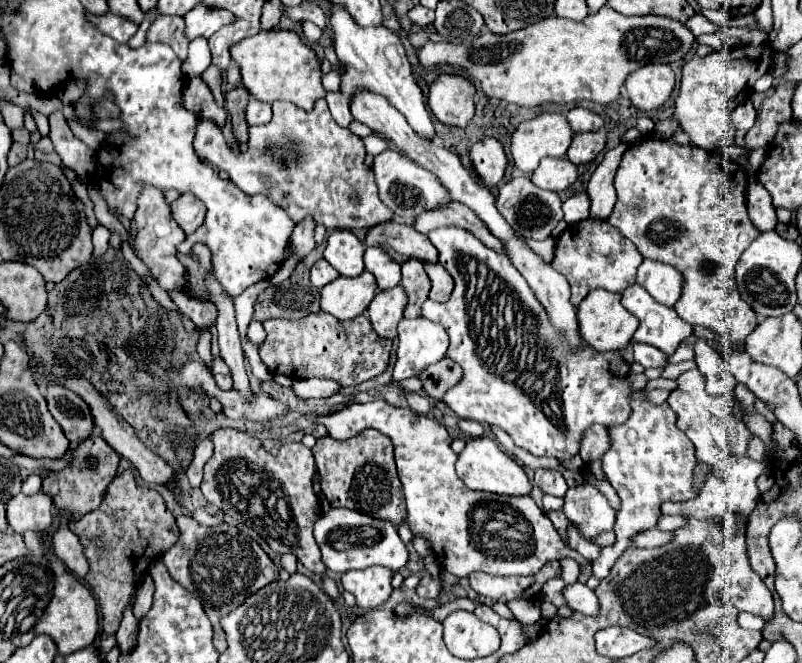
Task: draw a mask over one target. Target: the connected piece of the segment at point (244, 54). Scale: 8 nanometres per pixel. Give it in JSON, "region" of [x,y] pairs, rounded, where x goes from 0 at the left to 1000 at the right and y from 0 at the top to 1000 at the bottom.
{"region":[[[325,45],[288,69],[288,87],[300,103],[300,124],[310,142],[325,154],[358,151],[378,166],[388,166],[395,148],[405,145],[400,130],[400,106],[393,78],[360,45]]]}

